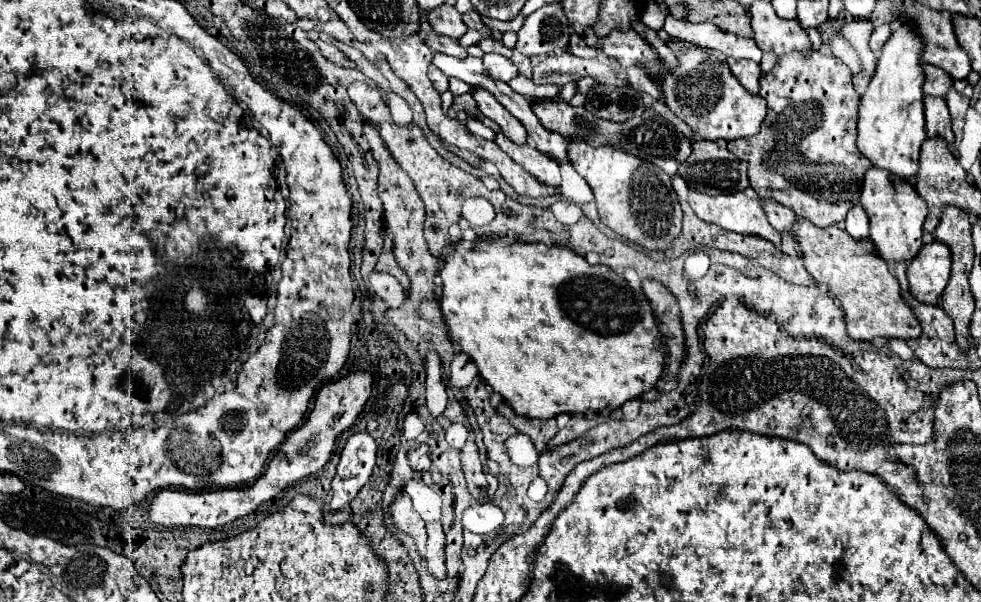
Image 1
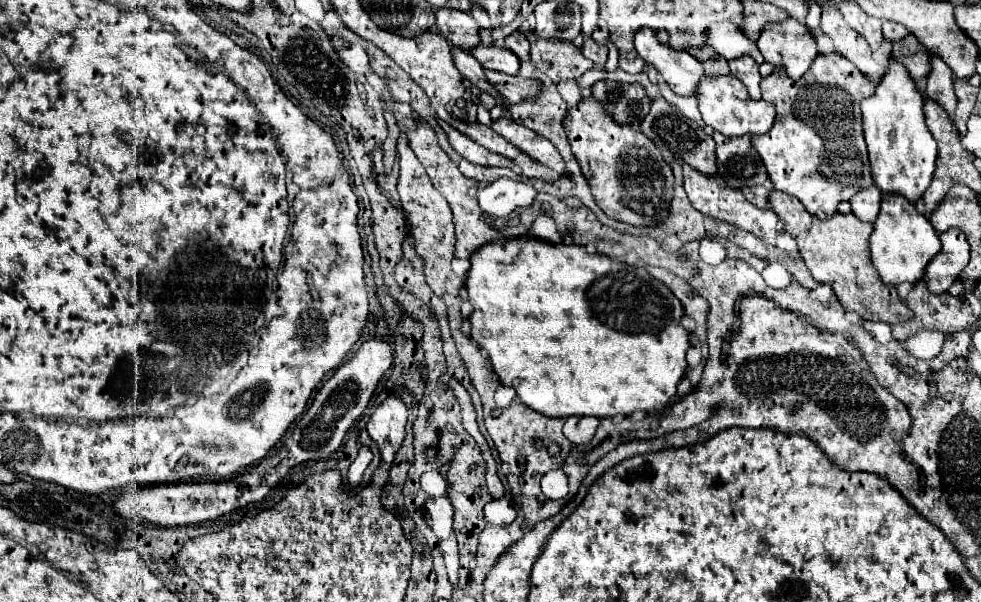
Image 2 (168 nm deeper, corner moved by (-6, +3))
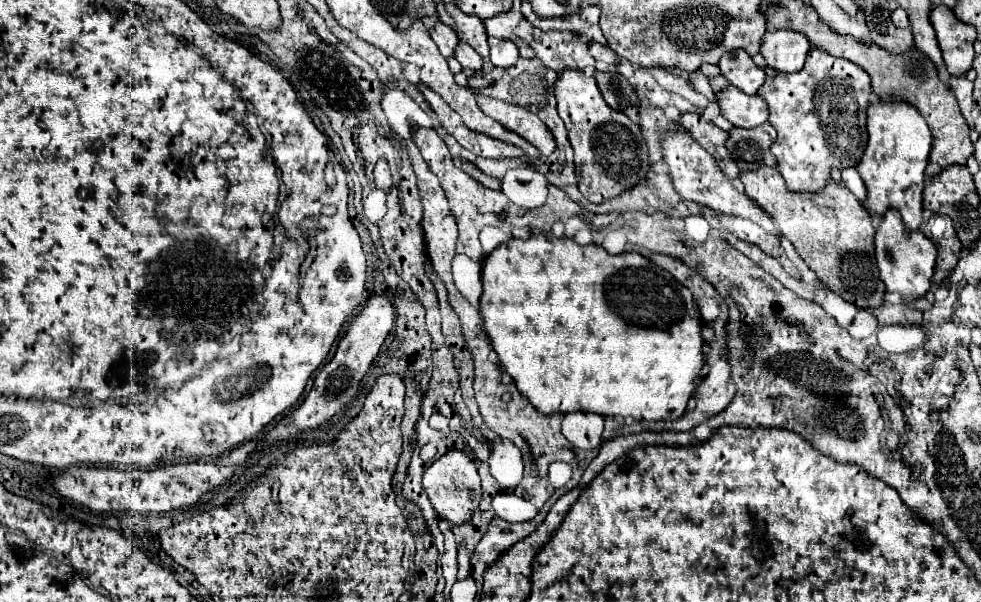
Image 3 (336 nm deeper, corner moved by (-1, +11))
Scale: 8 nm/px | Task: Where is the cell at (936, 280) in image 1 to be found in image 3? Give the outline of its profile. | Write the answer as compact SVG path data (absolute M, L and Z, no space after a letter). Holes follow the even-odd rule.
M932 215L928 219L928 223L922 225L922 233L928 239L932 239L936 249L938 249L936 269L934 269L932 281L936 285L942 285L948 279L948 275L952 273L952 269L956 267L958 259L960 259L962 243L956 237L956 229L954 229L952 219L948 215Z

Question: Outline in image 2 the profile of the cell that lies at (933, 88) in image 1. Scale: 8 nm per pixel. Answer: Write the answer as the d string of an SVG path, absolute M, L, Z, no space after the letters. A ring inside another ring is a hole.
M905 37L901 41L891 43L891 57L907 67L909 77L915 83L929 75L931 57L929 57L927 49L915 37Z

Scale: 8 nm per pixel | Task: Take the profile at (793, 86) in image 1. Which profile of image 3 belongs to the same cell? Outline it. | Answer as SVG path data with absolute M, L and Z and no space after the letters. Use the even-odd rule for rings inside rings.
M816 47L808 51L802 71L766 77L758 95L766 99L770 125L778 133L770 151L776 155L778 171L790 191L818 193L830 181L832 169L844 171L860 163L868 141L866 107L870 91L870 77L864 69Z

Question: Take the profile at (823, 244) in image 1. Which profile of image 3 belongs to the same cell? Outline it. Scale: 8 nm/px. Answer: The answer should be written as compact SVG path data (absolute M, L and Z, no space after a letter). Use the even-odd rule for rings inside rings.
M776 167L740 173L746 195L756 201L776 223L780 233L790 239L804 263L820 281L842 299L864 309L884 305L884 283L878 277L874 259L874 221L862 203L844 187L830 181L820 193L790 193Z

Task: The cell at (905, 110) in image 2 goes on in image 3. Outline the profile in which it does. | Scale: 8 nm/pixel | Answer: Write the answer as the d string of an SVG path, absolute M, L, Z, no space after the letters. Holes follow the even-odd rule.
M898 97L888 101L870 101L868 105L868 145L858 163L858 173L868 189L868 197L862 203L870 215L884 215L886 209L898 209L908 229L920 229L922 225L922 191L924 173L928 167L928 155L932 149L932 135L914 105Z

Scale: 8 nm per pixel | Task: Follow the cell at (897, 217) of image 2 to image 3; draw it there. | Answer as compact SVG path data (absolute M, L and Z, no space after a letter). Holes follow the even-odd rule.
M888 209L884 213L876 235L874 235L874 249L876 249L876 263L880 269L880 279L886 285L886 291L898 291L900 295L924 295L930 289L930 279L934 273L936 261L936 247L922 231L908 231L902 223L902 217L896 209Z

